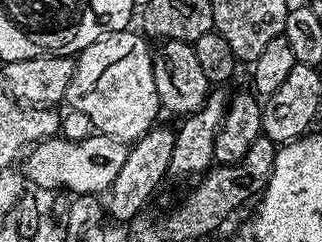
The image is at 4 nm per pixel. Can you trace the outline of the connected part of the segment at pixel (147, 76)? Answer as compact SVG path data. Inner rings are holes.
M138 31L108 33L76 57L65 104L68 103L71 110L88 115L97 132L117 141L133 143L155 128L158 121L160 106L154 78L154 58L152 49L146 44L147 38Z

